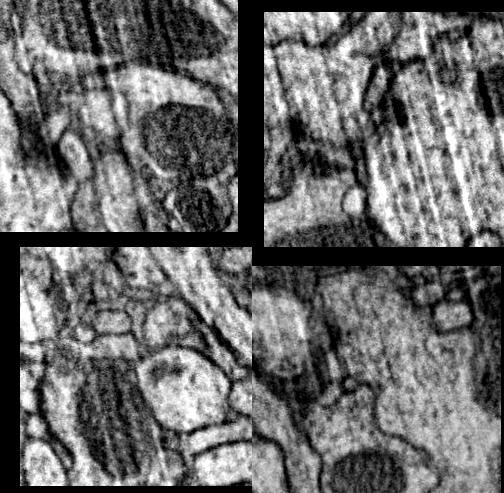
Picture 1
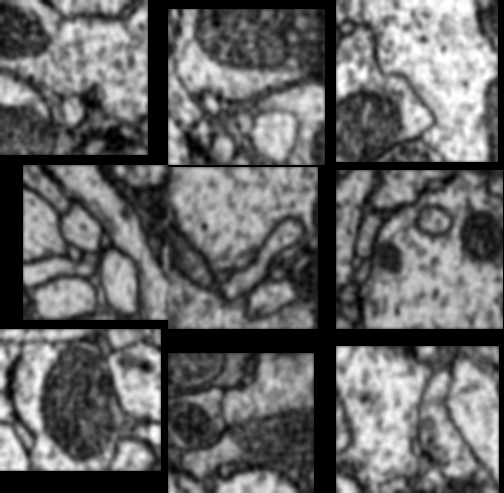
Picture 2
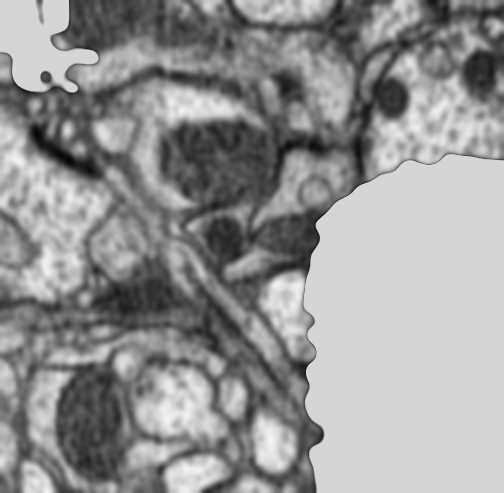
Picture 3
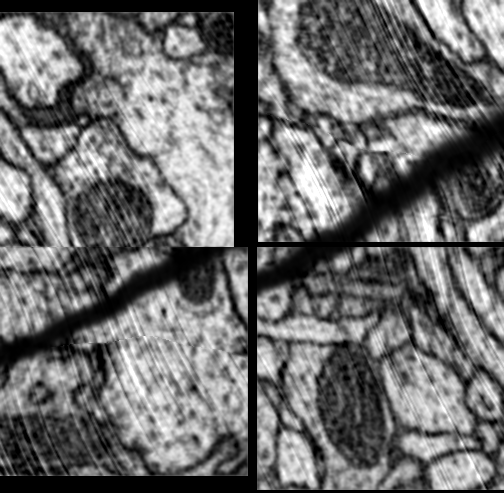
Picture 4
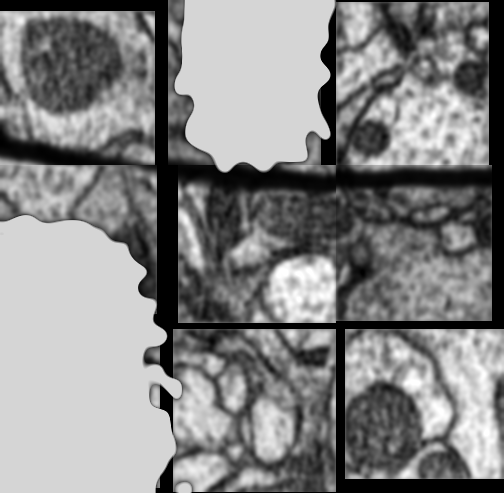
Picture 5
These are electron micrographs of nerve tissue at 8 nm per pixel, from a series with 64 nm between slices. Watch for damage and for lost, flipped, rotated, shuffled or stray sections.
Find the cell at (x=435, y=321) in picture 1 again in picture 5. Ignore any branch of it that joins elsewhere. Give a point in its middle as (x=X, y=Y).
(x=458, y=236)

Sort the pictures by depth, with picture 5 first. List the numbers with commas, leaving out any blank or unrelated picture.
5, 3, 4, 2, 1

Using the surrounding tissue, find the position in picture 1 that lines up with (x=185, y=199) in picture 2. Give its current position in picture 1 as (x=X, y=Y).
(x=385, y=203)

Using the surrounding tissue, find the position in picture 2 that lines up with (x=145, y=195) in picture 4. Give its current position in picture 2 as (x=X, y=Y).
(x=395, y=105)

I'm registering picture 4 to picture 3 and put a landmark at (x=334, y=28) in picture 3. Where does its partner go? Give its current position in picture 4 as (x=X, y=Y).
(x=69, y=276)

